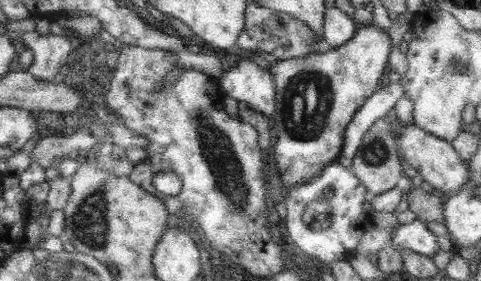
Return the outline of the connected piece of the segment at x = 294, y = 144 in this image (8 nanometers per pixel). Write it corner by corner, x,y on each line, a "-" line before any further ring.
370,23
366,27
357,29
353,37
339,48
331,48
328,51
325,51
325,53
319,52
296,59
277,60
275,63
271,64
269,71
273,75
273,80
276,81
276,113
271,118
273,119
273,130
277,137
276,140
278,141
274,145
274,159
276,160
276,169
279,171
282,182
285,185
286,196
291,193
291,187
297,187
297,185
301,185
301,183
307,183
309,179
313,179
315,175
319,175
320,171
325,167
323,163
337,161
335,157
337,157
337,155
339,155
339,151
341,151
345,127
347,127
347,123
351,121
351,117
353,117
355,109
357,109
357,107
361,107
363,102
377,89
377,82
379,82
383,67
388,59
389,47
390,39
388,38
388,35

